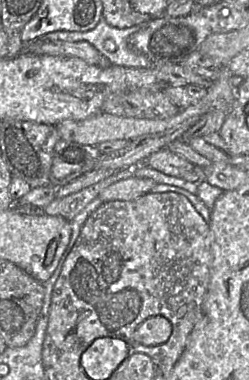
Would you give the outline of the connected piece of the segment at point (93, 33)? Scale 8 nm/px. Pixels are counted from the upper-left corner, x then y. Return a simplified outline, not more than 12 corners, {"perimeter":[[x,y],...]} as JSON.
{"perimeter":[[102,17],[87,32],[55,31],[41,38],[92,44],[110,65],[147,68],[128,46],[140,26],[115,28]]}

